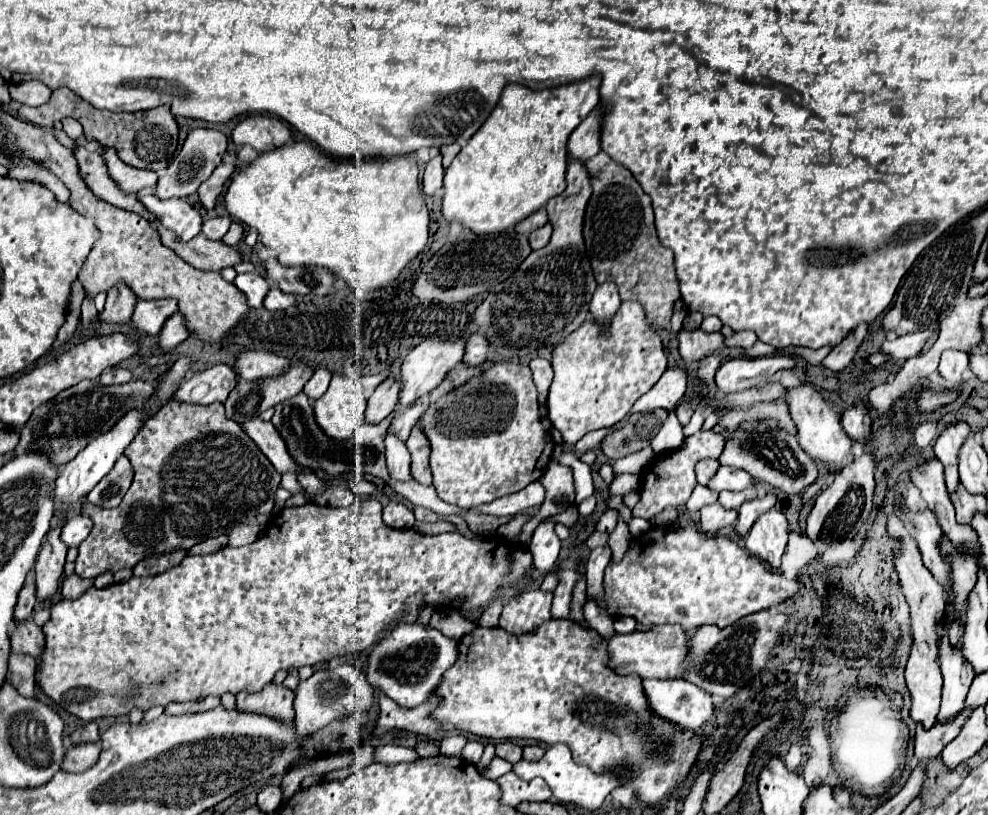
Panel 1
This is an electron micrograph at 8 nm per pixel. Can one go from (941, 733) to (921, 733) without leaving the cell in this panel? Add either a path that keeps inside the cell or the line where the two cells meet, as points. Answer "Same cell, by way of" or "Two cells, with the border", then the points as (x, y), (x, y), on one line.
Same cell, by way of (930, 737)

